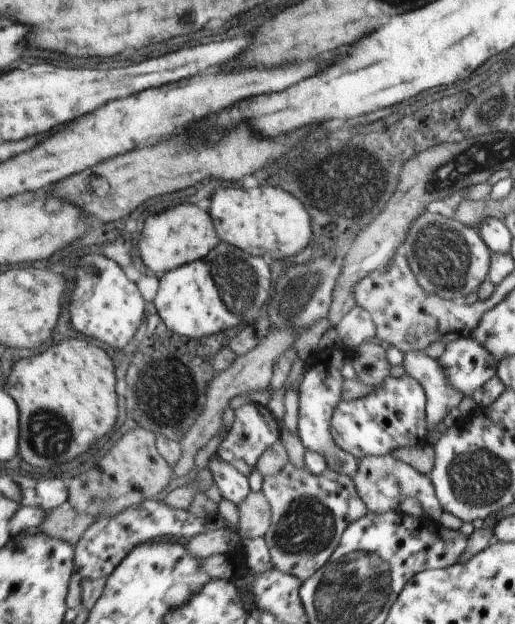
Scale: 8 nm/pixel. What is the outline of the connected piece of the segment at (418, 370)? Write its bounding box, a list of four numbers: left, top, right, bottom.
[401,352,463,435]

